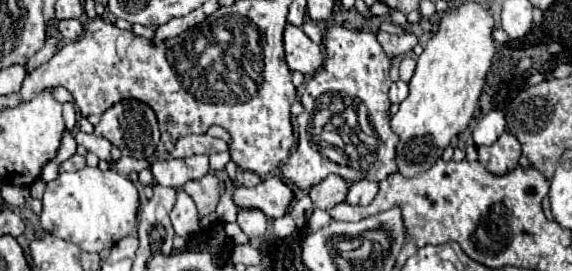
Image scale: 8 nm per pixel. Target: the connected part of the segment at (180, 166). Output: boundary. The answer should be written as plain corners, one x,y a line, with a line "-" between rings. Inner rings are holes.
192,155
186,159
164,159
152,165
152,175
158,185
180,187
186,181
200,179
210,171
206,155

